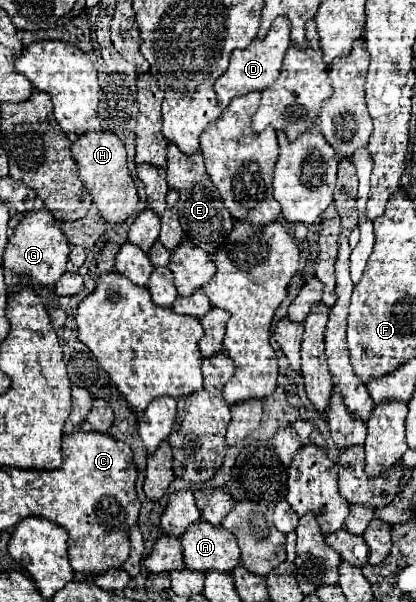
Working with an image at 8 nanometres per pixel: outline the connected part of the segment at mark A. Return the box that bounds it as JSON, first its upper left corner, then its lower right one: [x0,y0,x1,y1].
[181,520,239,572]

